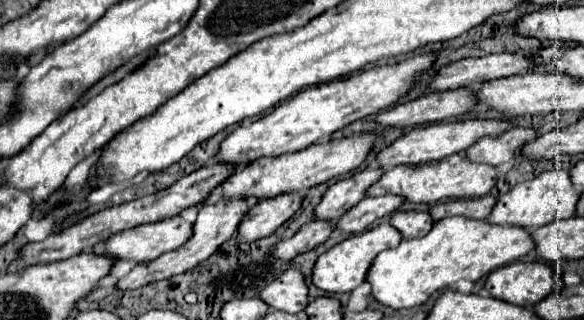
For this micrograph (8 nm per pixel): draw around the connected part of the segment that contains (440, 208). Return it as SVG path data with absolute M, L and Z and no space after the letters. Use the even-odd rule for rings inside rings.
M486 194L480 198L468 198L468 200L460 198L460 200L450 200L450 202L438 202L428 210L428 214L432 216L434 222L446 216L464 216L464 218L484 220L494 208L494 204L496 204L496 198Z

